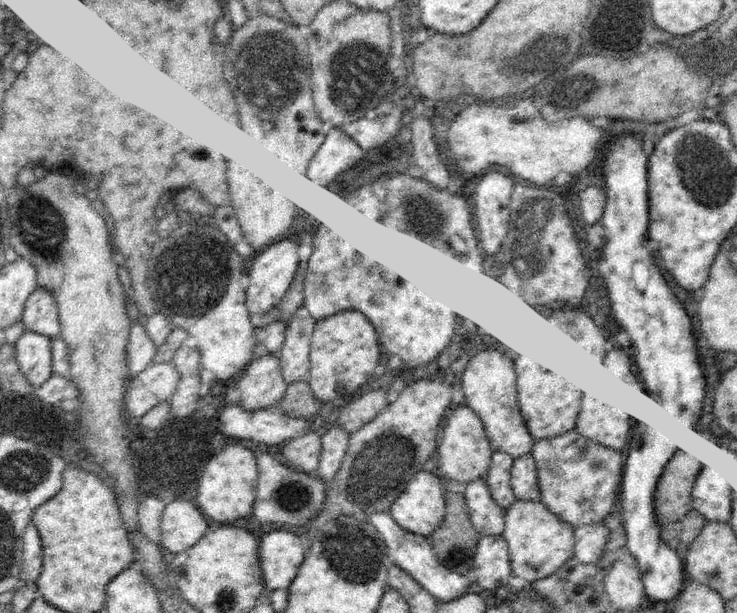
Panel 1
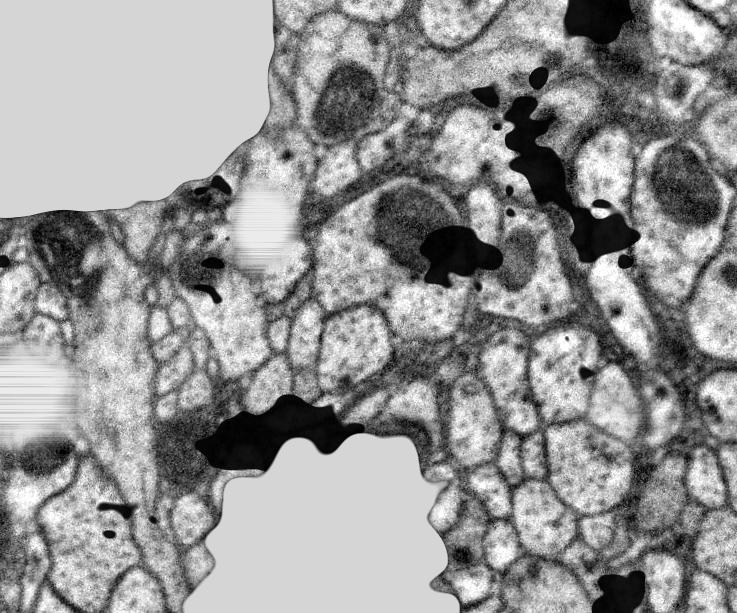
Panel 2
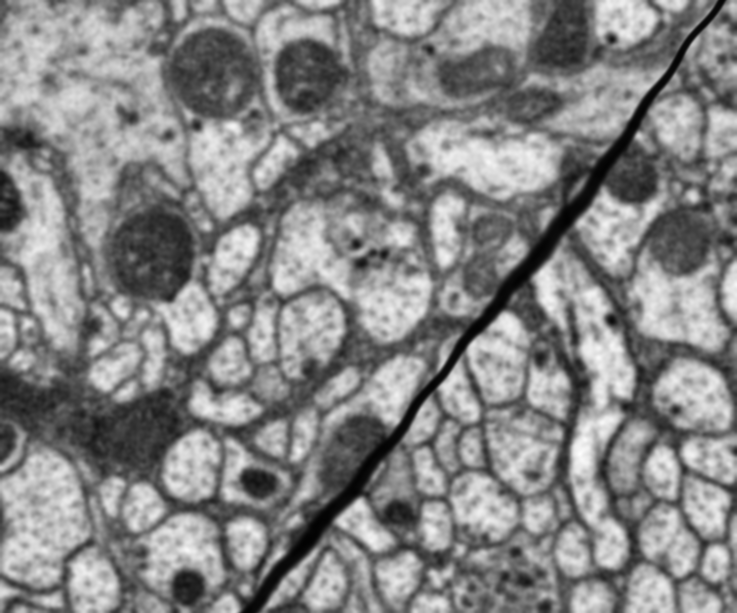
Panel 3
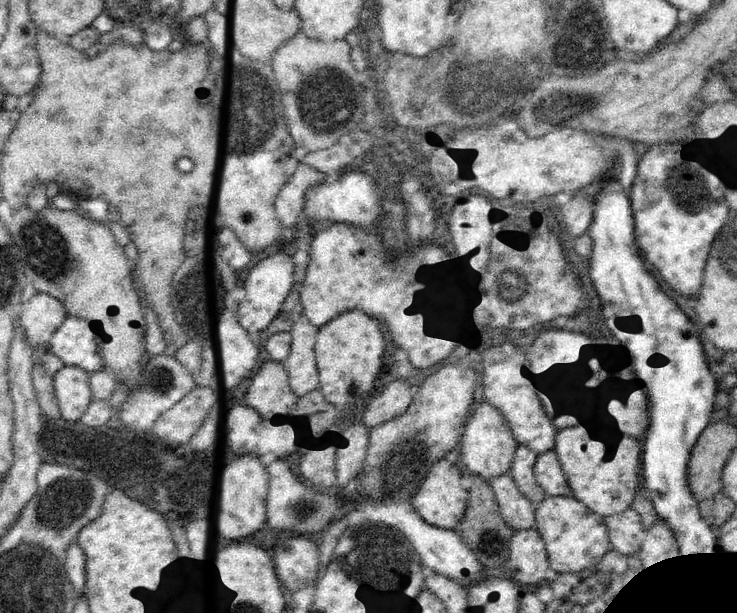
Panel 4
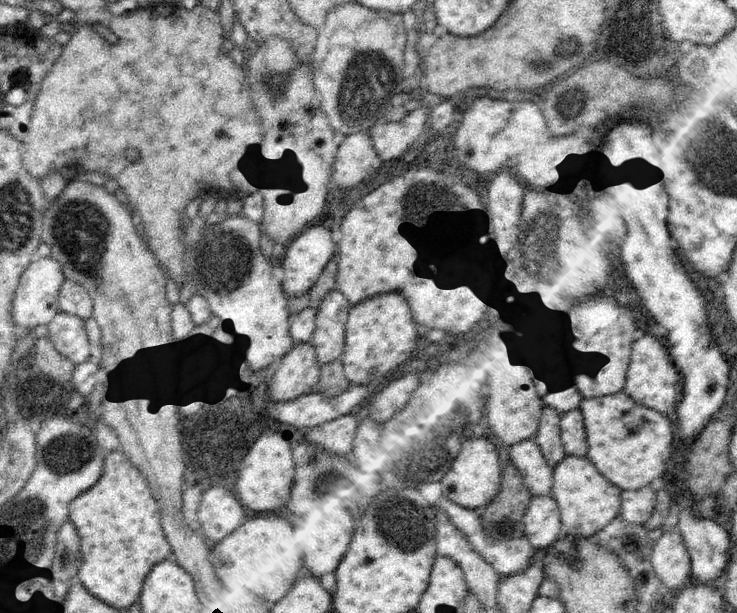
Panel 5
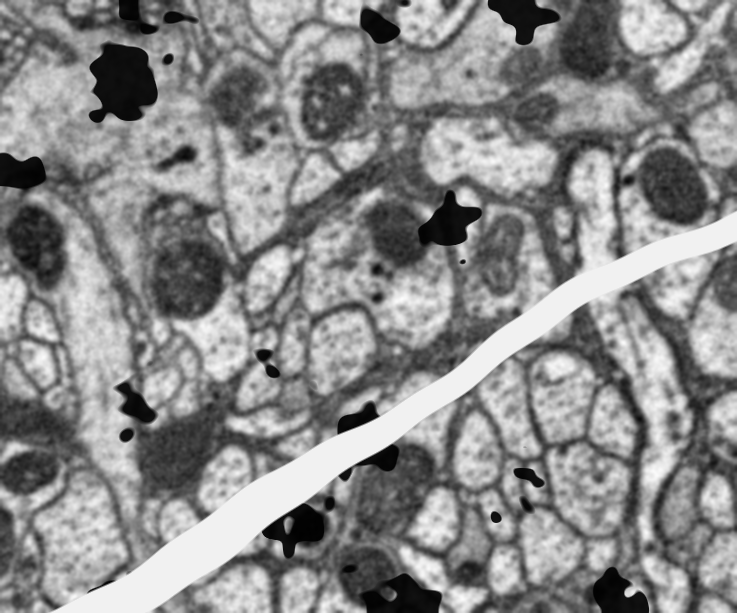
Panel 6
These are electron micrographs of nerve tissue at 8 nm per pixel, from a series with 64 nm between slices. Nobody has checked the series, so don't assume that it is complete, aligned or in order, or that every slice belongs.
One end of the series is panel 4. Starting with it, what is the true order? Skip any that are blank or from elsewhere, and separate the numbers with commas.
4, 3, 1, 6, 5, 2

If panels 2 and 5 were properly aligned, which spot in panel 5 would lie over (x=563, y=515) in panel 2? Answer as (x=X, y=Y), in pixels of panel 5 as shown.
(x=603, y=490)

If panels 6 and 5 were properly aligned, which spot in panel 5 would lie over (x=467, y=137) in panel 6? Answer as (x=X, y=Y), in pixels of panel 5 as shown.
(x=506, y=124)

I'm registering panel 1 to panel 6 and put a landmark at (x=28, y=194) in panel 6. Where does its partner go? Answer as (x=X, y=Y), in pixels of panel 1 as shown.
(x=39, y=191)

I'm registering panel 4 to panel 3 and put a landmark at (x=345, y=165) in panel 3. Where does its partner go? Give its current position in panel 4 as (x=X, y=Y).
(x=370, y=188)

